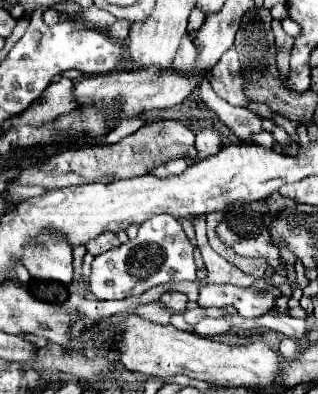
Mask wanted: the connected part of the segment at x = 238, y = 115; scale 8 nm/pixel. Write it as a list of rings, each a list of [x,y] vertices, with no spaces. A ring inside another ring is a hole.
[[[206,77],[200,81],[198,89],[200,89],[200,97],[206,103],[206,107],[210,107],[226,123],[226,127],[234,131],[234,135],[238,139],[250,139],[254,133],[262,131],[262,127],[260,127],[262,117],[258,113],[252,113],[246,107],[234,107],[228,101],[220,99],[214,93],[214,89]]]

